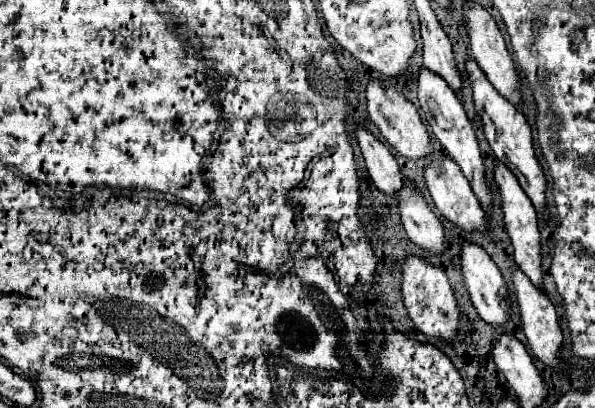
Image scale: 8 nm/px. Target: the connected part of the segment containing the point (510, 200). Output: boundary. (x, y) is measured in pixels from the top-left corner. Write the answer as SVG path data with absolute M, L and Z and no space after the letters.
M499 159L493 161L495 171L495 185L501 195L501 209L503 209L503 221L507 235L511 237L511 245L515 249L515 263L517 267L537 285L541 287L541 245L539 245L539 229L537 229L537 213L527 197L527 193L519 187L519 181L515 175L505 167L505 163L499 163Z

